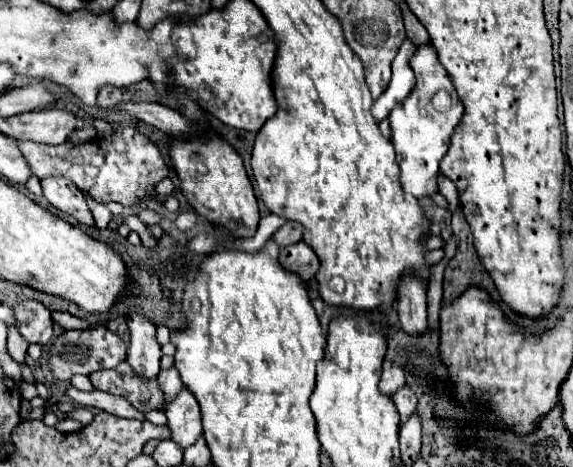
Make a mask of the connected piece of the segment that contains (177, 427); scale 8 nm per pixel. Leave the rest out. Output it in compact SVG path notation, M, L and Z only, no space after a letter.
M184 387L180 395L166 405L168 429L172 431L172 441L178 443L182 449L194 445L202 435L202 421L200 421L200 407L194 395Z

